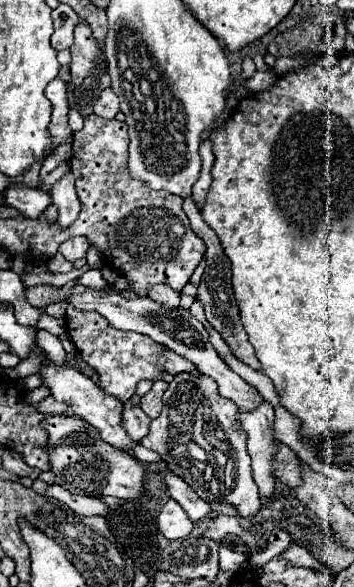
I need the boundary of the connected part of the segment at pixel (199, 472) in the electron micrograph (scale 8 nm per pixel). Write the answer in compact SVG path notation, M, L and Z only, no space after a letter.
M175 373L169 389L163 393L163 409L157 419L151 421L149 435L141 441L143 447L153 449L161 455L161 459L169 465L169 469L185 479L205 501L215 503L231 503L237 507L241 517L253 517L261 503L259 503L259 489L251 477L251 457L247 453L247 437L237 421L237 405L219 395L217 383L209 379L205 373Z

